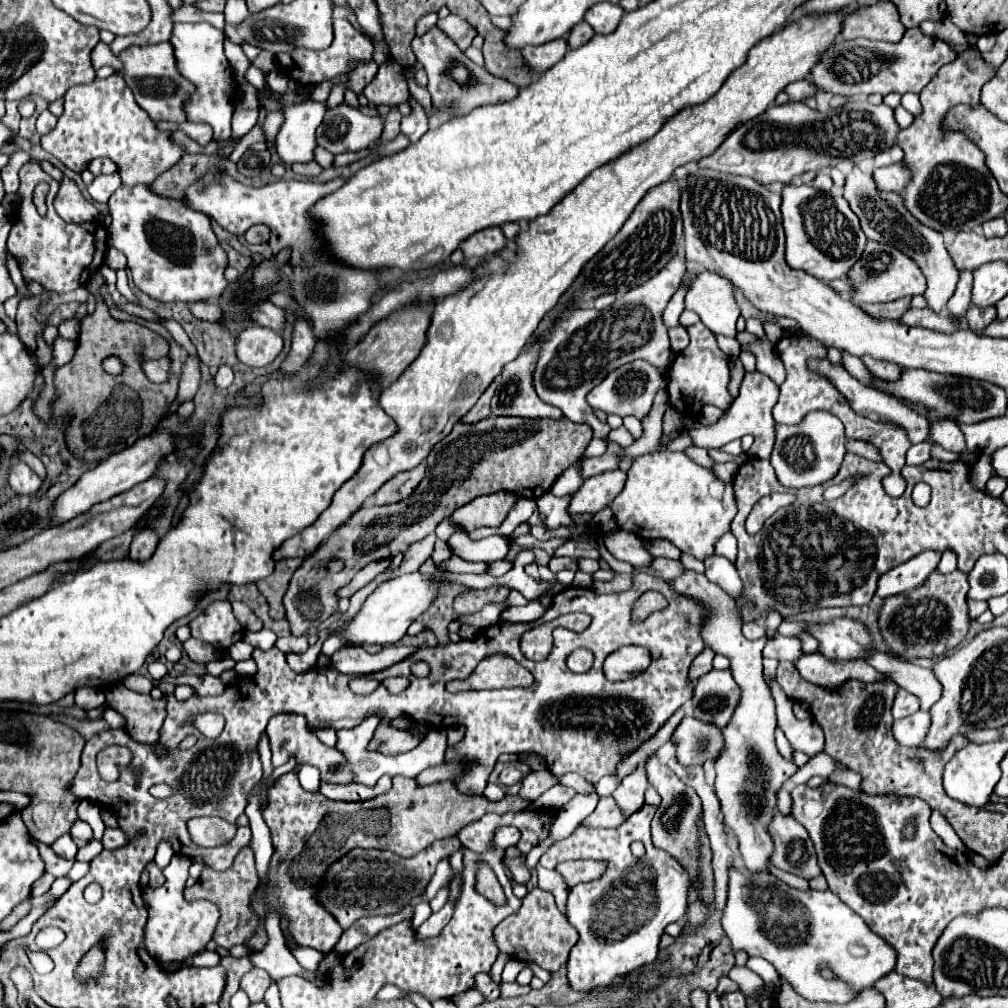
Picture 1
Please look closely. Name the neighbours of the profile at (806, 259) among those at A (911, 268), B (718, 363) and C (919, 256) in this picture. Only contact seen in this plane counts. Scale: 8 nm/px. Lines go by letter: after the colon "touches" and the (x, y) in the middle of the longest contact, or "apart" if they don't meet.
A: touches (858, 260)
B: apart
C: touches (855, 214)

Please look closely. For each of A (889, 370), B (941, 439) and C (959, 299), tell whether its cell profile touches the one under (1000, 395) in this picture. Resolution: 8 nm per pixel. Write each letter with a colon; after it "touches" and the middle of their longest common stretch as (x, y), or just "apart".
A: touches (893, 380)
B: touches (943, 419)
C: apart

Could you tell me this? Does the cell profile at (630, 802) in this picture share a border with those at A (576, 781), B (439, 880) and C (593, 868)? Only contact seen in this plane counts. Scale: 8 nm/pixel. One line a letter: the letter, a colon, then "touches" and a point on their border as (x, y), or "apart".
A: apart
B: apart
C: apart

